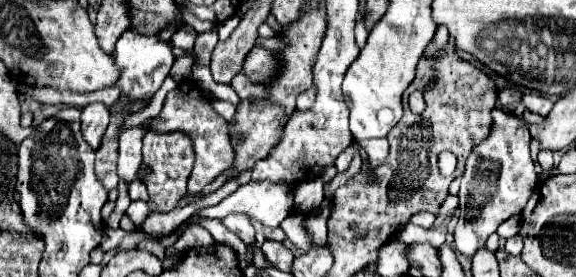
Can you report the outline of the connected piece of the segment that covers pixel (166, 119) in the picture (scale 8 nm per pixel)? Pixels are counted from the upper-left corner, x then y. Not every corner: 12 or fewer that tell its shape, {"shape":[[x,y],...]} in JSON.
{"shape":[[193,81],[145,129],[191,137],[189,193],[233,167],[227,121]]}

